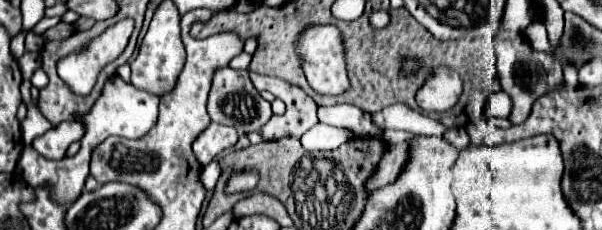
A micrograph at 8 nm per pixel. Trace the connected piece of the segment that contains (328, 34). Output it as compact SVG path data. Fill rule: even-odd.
M311 24L311 26L307 26L307 30L303 28L299 32L299 36L295 38L295 52L297 52L297 58L301 62L301 70L309 82L309 86L316 92L322 95L339 95L348 90L347 84L345 86L337 84L337 76L347 76L345 42L343 42L341 30L337 26L333 26L333 24Z

